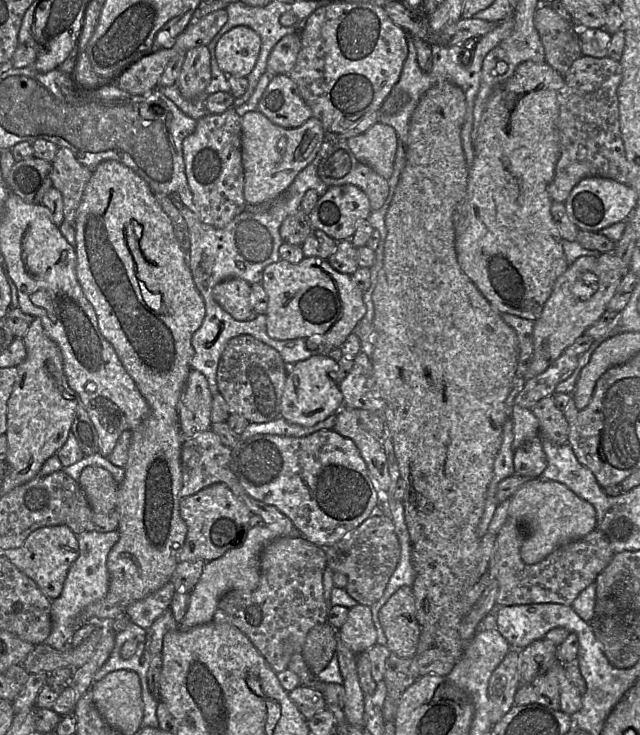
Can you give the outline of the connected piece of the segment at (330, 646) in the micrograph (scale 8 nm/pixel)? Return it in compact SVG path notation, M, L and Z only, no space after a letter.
M323 623L313 627L306 636L302 656L308 668L318 675L336 653L337 630Z

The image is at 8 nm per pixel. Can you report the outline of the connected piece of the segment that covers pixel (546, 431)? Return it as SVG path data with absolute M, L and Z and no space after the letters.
M553 396L539 400L531 409L538 419L539 434L557 445L568 443L569 423L563 411L554 404Z

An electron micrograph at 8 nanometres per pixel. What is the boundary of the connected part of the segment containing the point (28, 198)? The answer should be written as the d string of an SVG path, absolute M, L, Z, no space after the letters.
M32 156L17 161L4 179L9 192L27 203L41 204L44 194L53 186L51 163Z

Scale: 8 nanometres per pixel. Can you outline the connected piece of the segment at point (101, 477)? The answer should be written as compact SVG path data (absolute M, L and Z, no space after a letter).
M85 467L78 480L93 512L109 513L115 510L119 484L106 469Z

